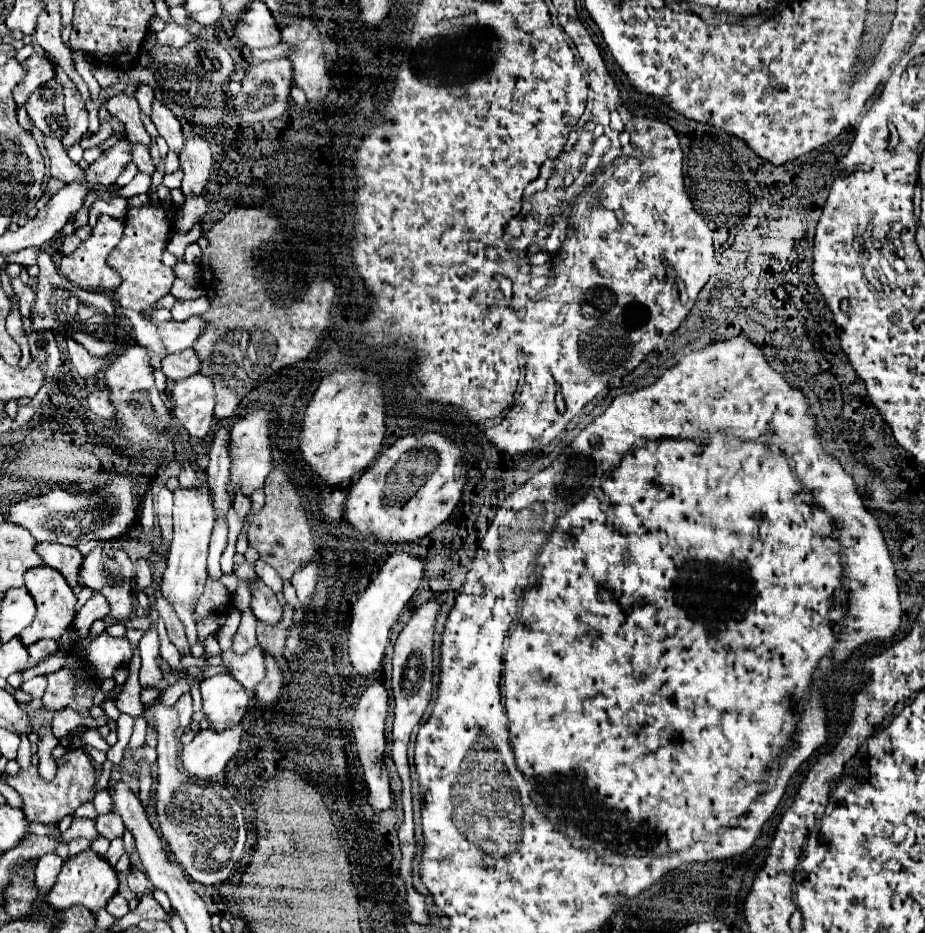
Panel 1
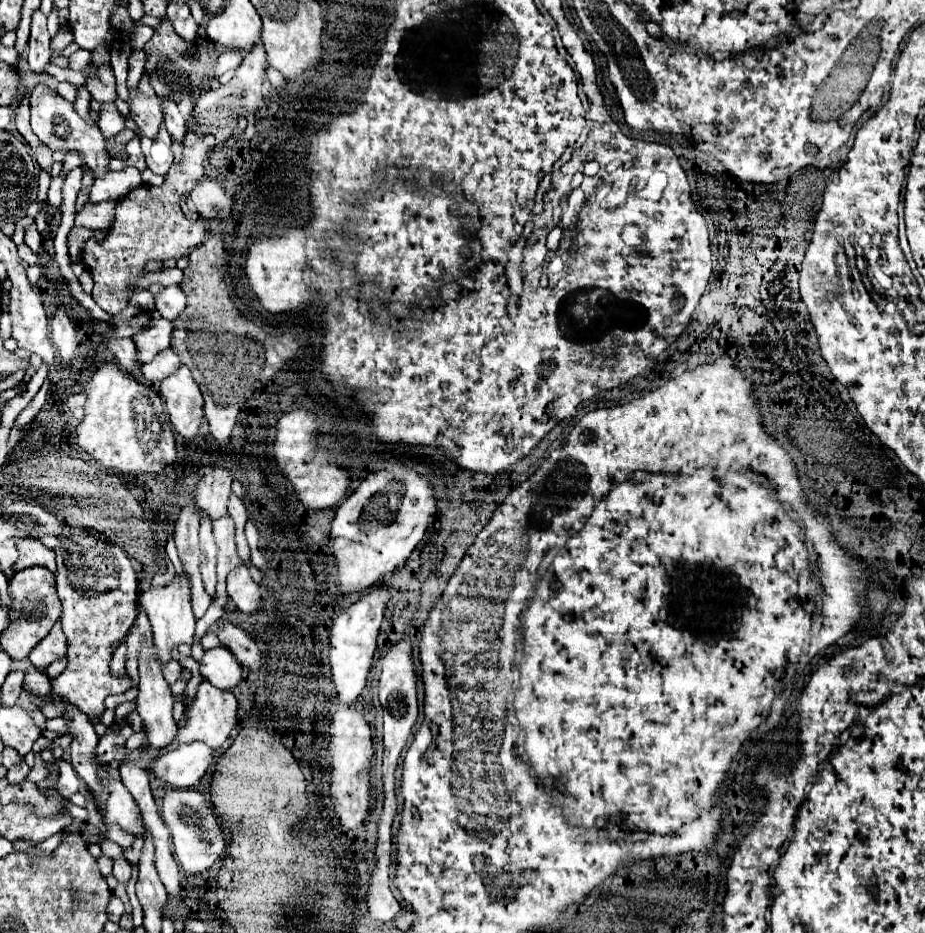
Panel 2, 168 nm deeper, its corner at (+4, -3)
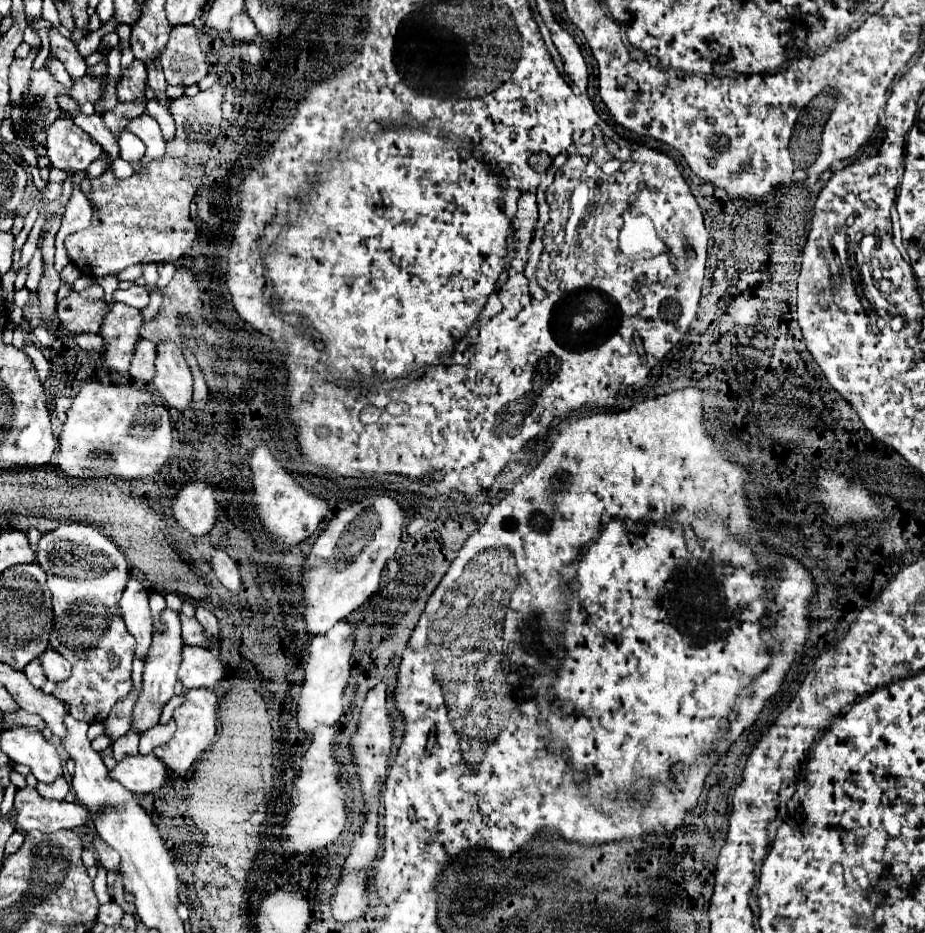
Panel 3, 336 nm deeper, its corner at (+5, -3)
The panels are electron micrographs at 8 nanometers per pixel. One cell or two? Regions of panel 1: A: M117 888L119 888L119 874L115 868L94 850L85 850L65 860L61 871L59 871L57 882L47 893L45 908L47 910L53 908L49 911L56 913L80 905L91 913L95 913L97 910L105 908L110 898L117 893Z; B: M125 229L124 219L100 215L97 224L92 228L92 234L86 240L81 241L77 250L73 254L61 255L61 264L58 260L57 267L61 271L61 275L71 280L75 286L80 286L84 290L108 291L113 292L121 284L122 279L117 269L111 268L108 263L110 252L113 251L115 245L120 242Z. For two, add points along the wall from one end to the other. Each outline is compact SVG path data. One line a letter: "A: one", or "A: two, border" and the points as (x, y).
A: one
B: one

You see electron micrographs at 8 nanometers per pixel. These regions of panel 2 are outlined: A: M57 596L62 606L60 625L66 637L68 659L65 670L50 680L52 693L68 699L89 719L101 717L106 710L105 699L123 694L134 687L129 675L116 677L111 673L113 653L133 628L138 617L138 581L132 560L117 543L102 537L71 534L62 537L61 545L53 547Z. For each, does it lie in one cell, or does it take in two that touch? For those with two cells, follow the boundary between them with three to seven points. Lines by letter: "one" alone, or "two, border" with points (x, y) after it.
A: one

